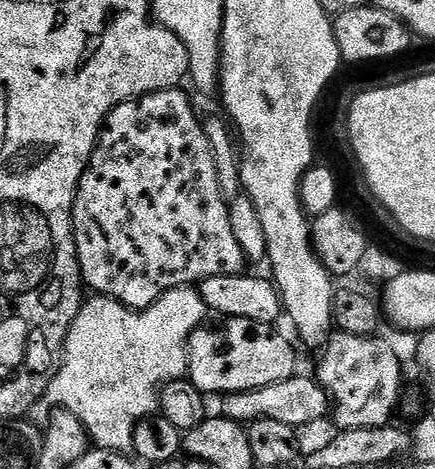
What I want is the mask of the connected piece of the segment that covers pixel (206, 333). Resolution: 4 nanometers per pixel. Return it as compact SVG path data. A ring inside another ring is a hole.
M245 318L228 319L220 328L200 326L187 339L187 376L204 394L244 392L296 375L291 344L270 324Z

